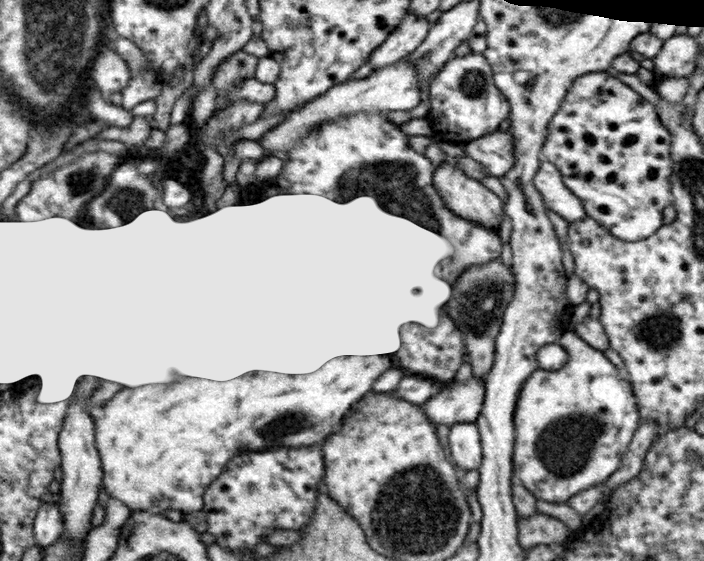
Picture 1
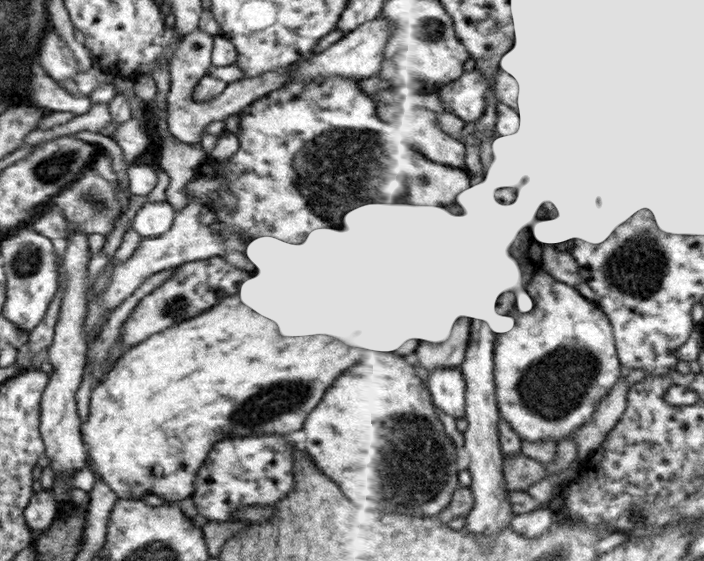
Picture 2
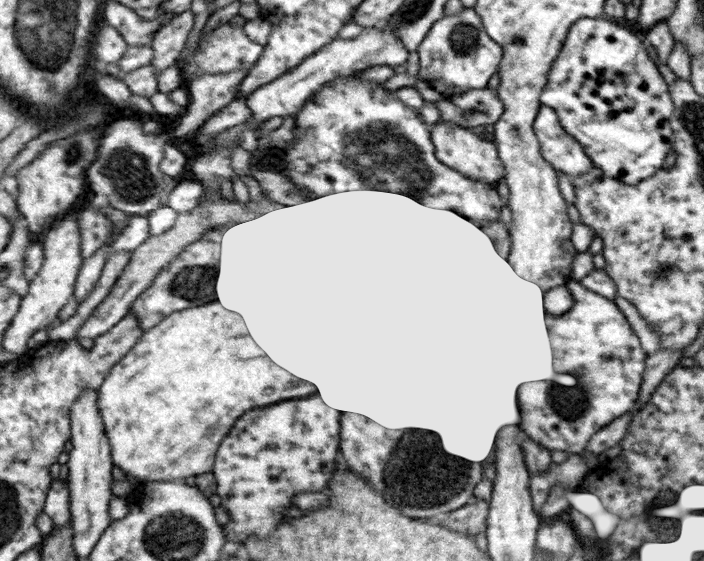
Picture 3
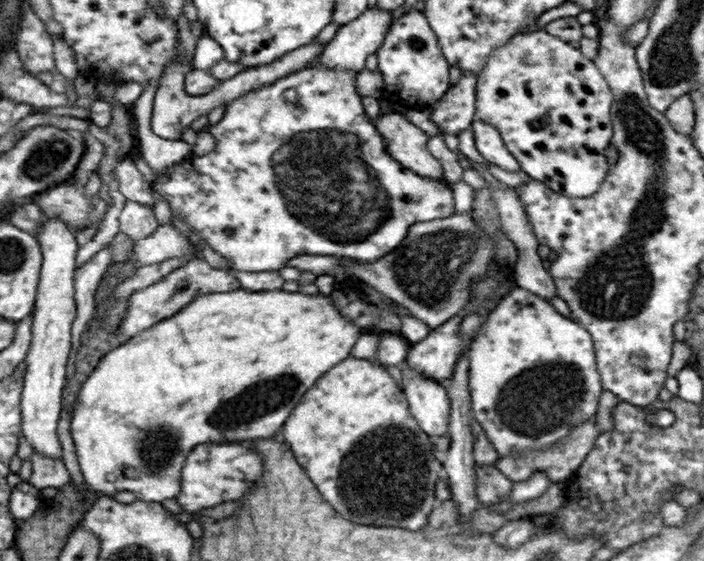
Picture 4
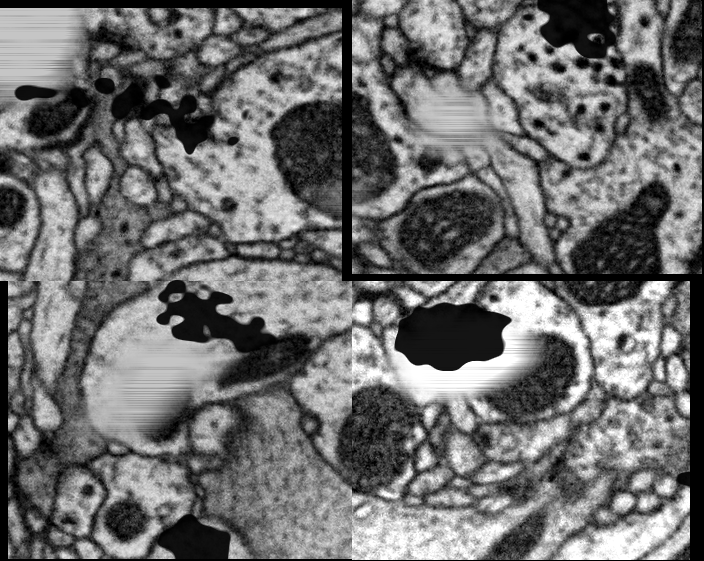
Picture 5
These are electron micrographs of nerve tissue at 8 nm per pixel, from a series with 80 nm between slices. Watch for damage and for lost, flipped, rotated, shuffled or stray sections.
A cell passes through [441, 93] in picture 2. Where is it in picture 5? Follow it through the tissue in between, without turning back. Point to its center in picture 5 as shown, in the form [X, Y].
[476, 70]

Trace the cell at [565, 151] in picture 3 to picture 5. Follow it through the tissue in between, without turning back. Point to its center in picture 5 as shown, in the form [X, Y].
[503, 115]

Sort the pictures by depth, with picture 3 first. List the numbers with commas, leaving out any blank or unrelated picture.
3, 1, 2, 4, 5

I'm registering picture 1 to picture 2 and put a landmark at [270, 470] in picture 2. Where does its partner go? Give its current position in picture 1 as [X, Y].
[285, 490]

